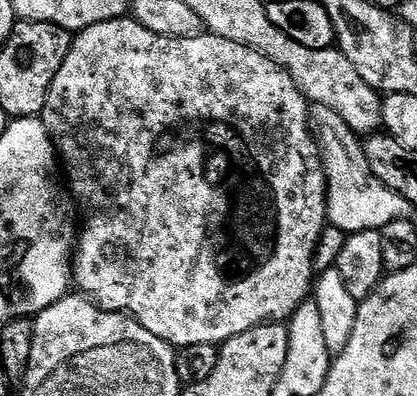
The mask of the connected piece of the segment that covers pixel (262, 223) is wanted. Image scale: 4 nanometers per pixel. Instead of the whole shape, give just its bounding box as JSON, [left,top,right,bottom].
[40,18,328,350]

